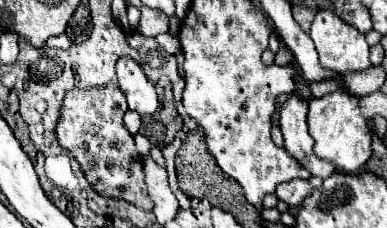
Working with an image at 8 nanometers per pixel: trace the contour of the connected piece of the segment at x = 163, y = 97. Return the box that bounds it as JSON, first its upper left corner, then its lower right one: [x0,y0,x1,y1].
[140,78,182,148]

